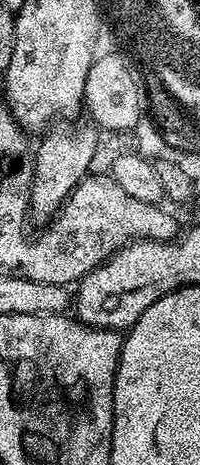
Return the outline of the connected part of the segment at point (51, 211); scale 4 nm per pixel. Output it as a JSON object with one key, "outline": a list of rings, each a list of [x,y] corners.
{"outline":[[[59,121],[52,124],[42,134],[43,139],[40,143],[36,144],[34,177],[30,185],[28,203],[28,222],[32,226],[43,227],[51,222],[64,201],[71,195],[71,191],[92,170],[91,162],[99,151],[100,128],[91,121],[85,121],[79,129],[67,123],[70,122]]]}

